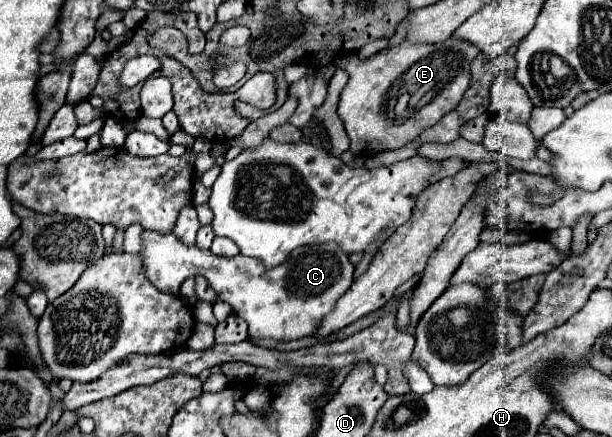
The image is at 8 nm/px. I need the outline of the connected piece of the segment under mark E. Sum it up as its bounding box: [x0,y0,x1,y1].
[337,35,479,155]

